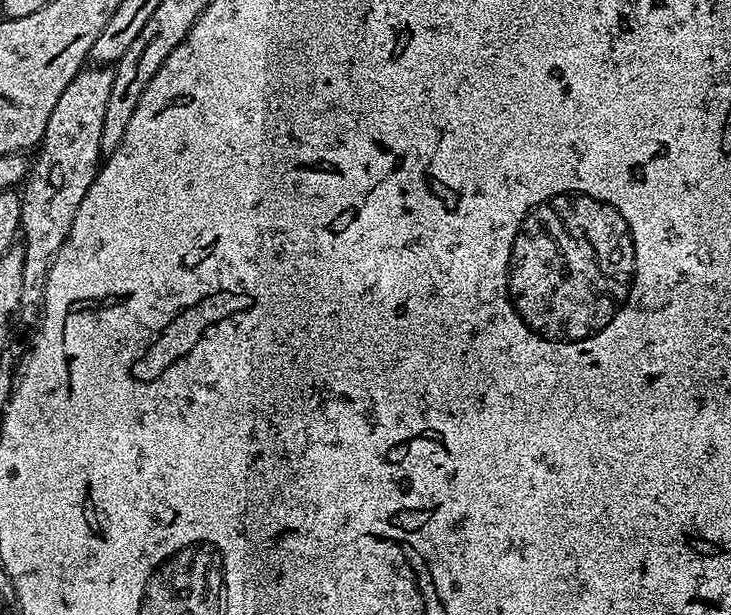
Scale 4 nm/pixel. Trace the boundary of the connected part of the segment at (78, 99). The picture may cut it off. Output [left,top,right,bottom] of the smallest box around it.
[20,66,115,321]

